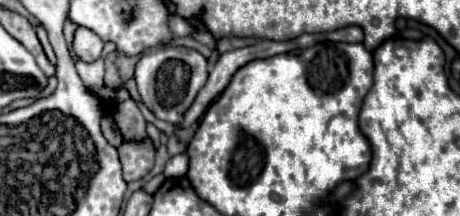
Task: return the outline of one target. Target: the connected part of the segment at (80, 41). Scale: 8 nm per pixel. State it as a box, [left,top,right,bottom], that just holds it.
[74,29,104,61]

